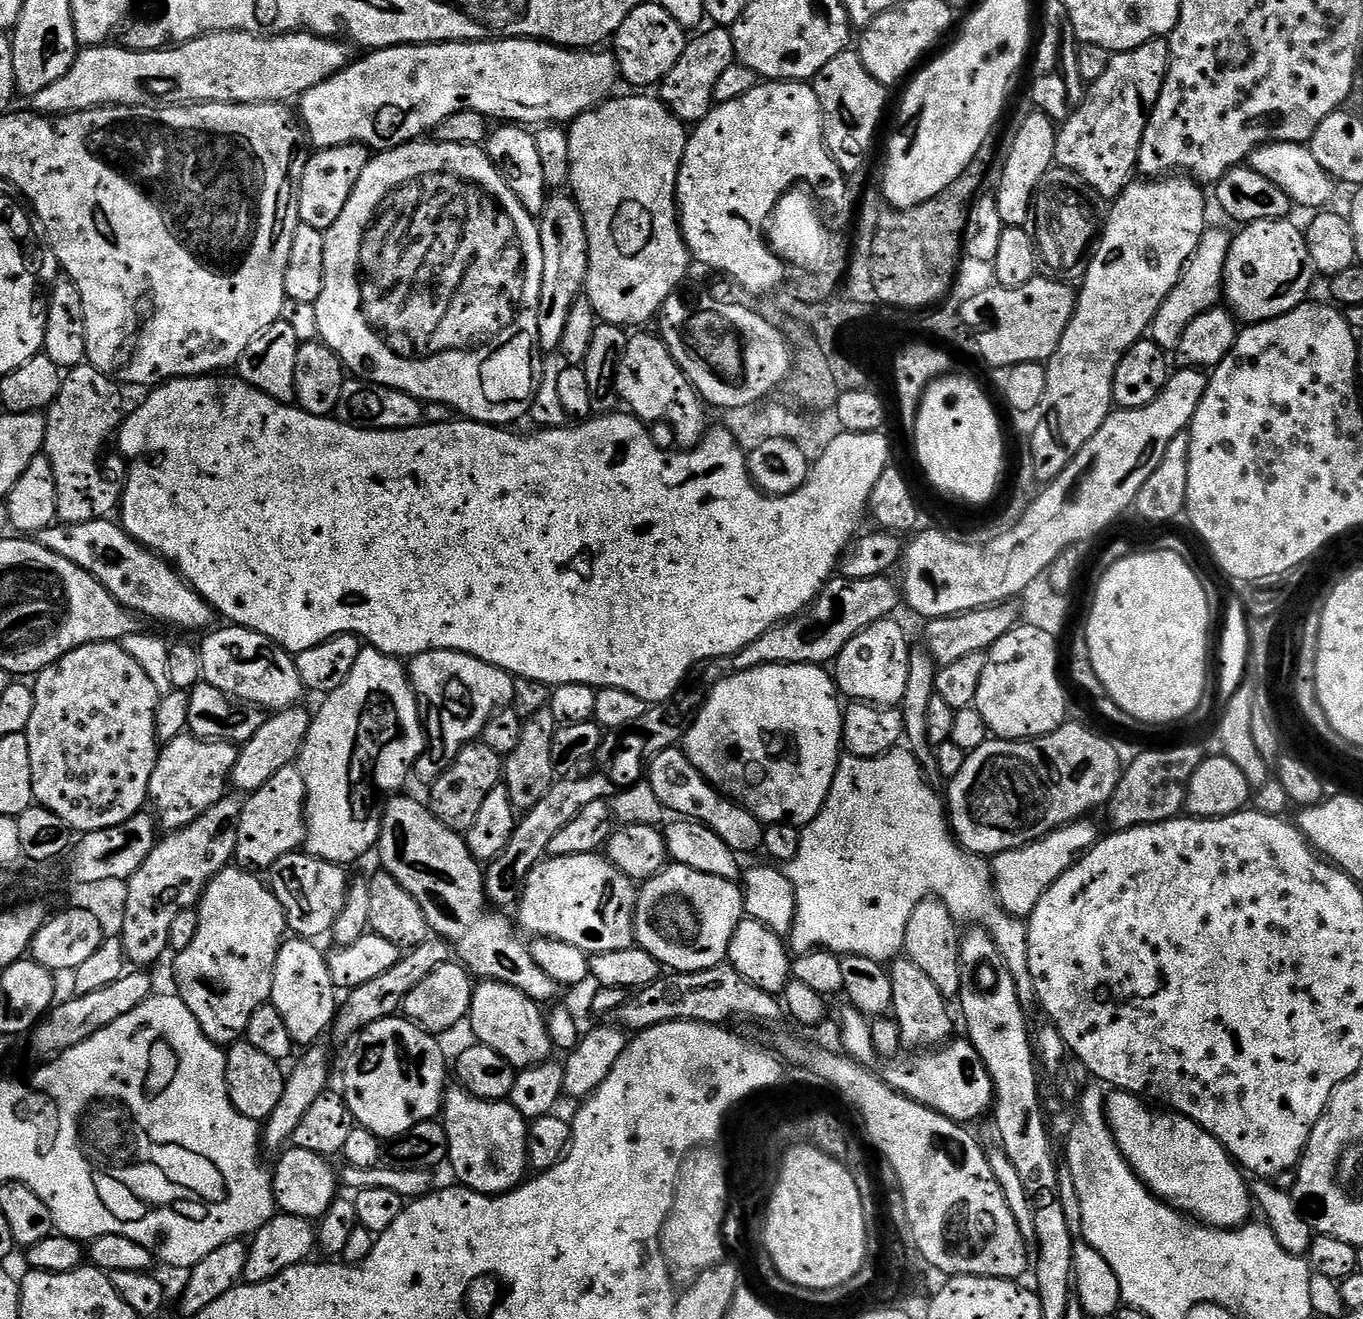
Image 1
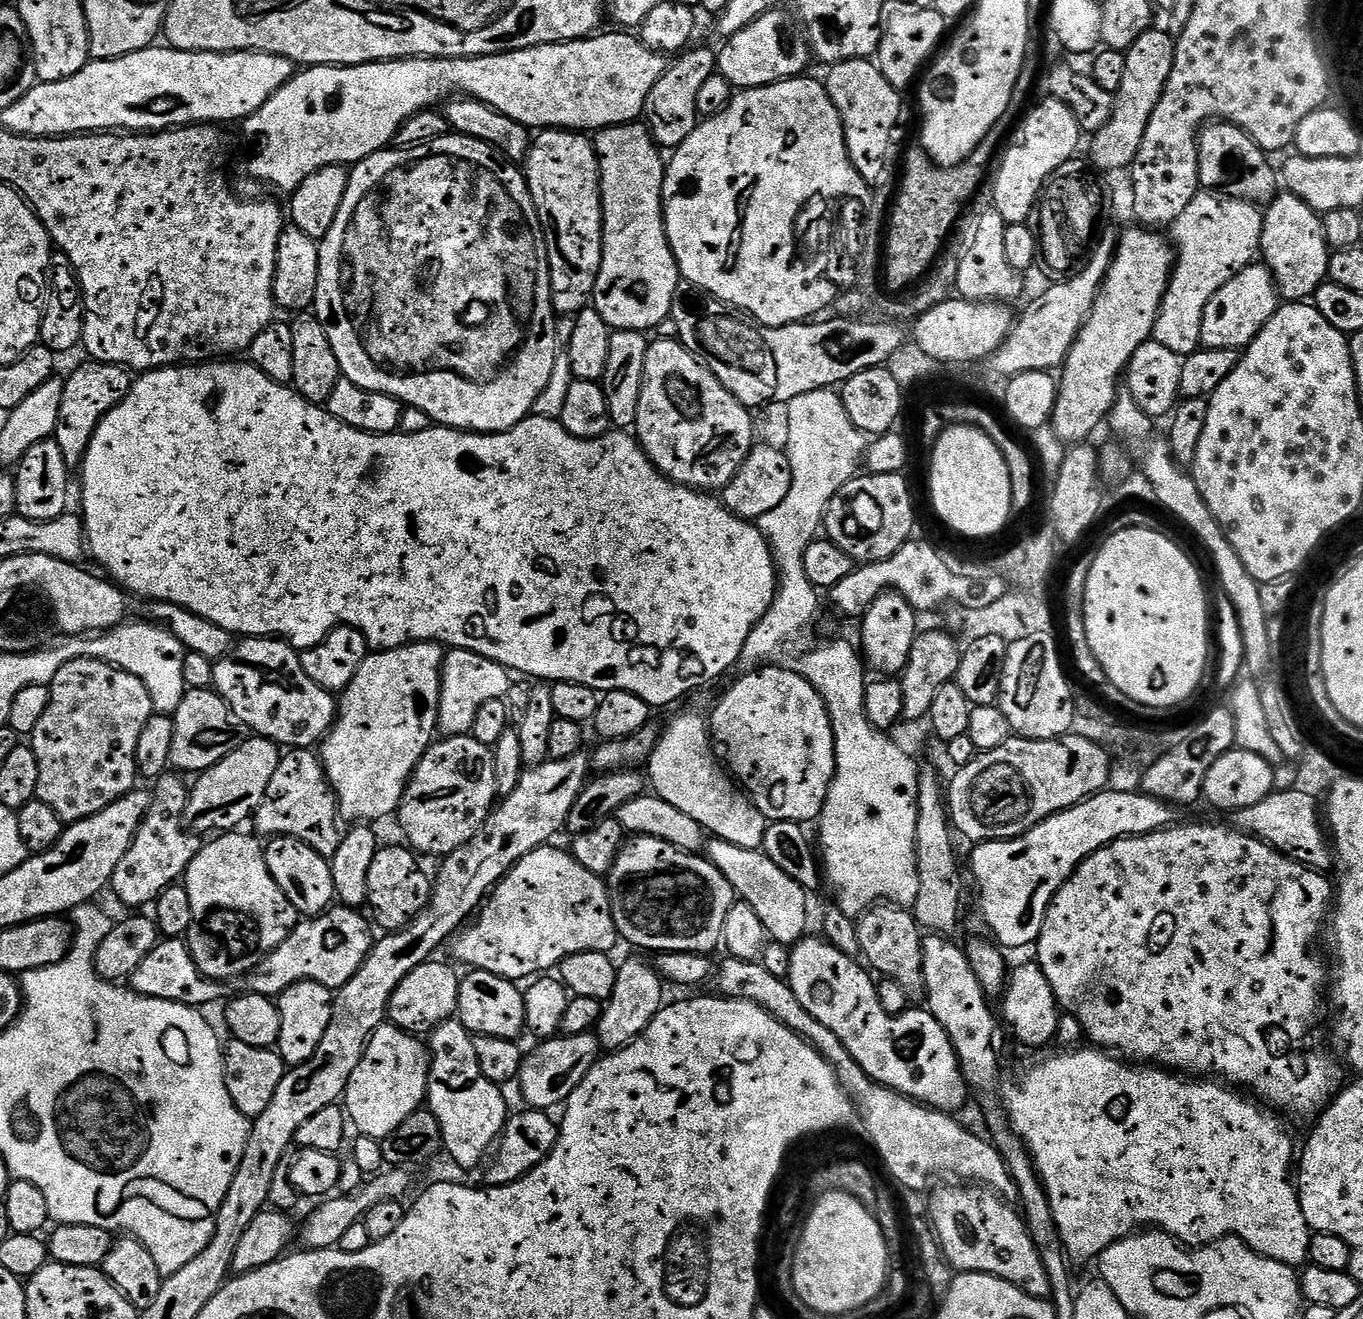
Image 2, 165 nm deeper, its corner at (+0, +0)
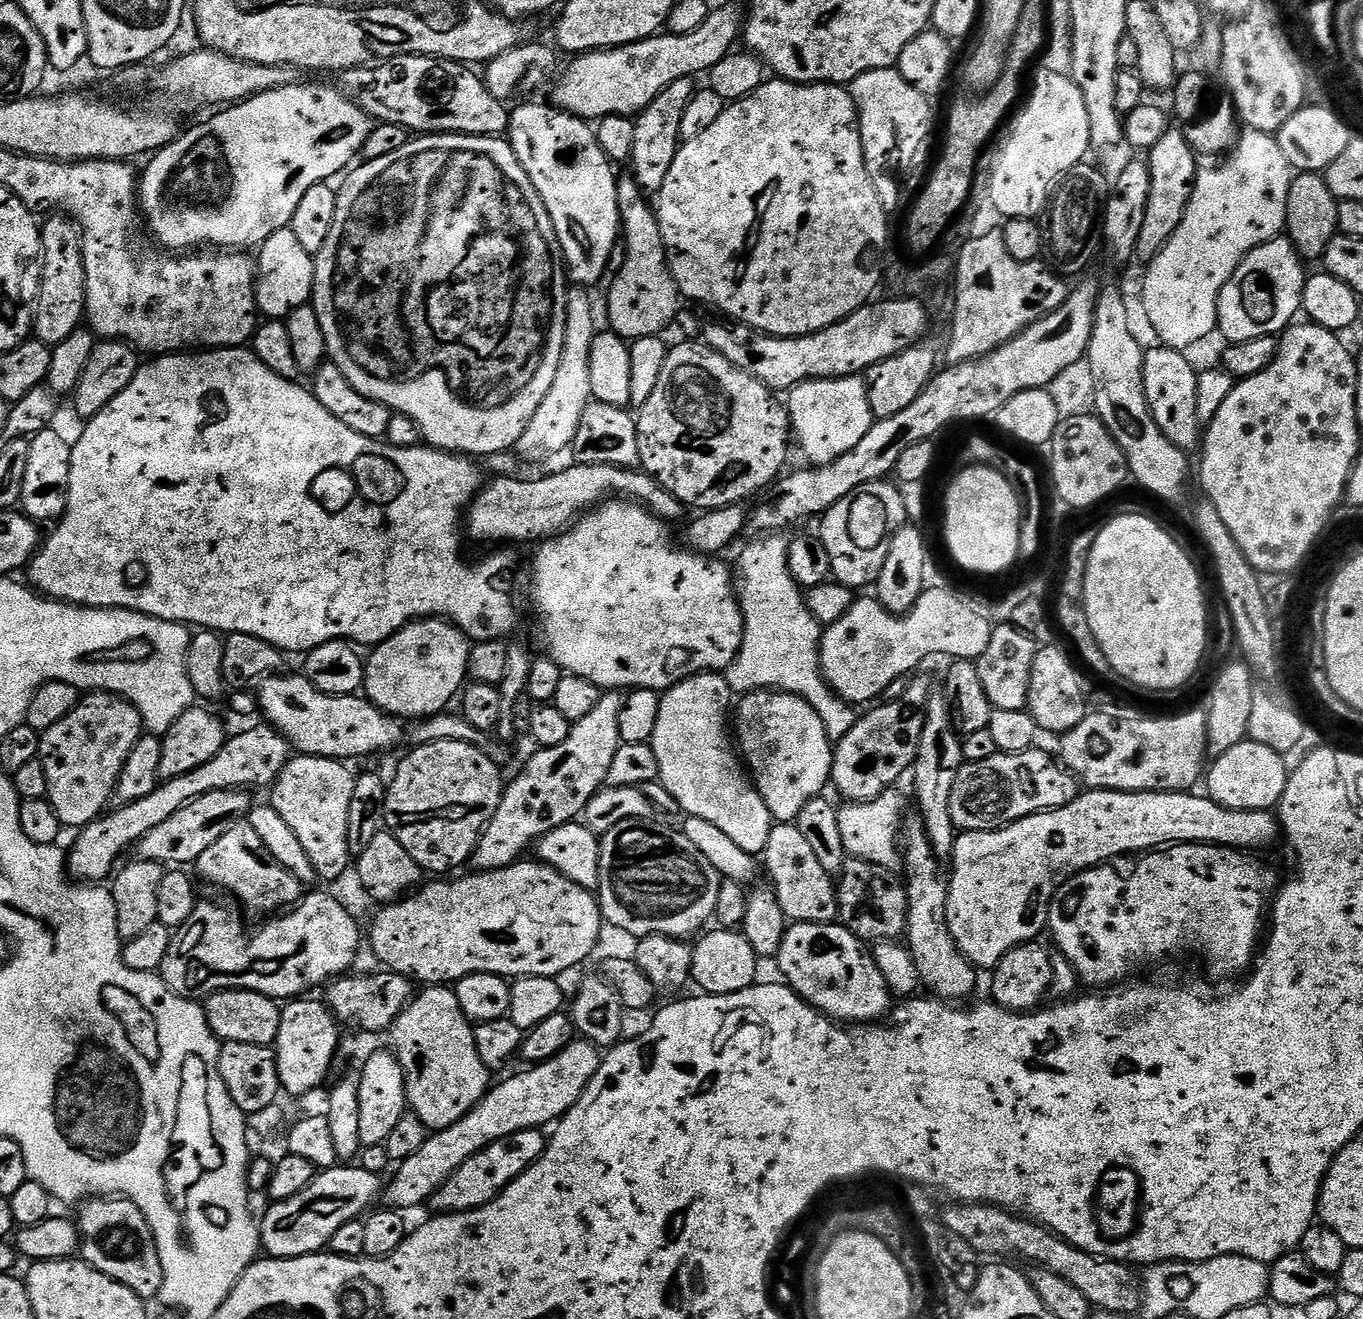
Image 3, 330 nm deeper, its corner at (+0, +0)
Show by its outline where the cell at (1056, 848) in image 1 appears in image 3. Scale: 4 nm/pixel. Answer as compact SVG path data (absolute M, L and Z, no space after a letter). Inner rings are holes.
M1088 790L1076 797L1074 802L1070 802L1061 808L1053 808L1051 812L1035 812L1032 816L1022 818L1013 824L1007 824L1004 828L998 828L994 832L960 832L956 838L956 844L952 847L950 863L950 879L948 881L948 925L950 934L962 950L962 954L977 969L992 970L1002 957L1012 948L1020 944L1027 944L1037 939L1040 931L1045 931L1048 922L1048 909L1057 899L1056 891L1063 889L1072 877L1078 873L1103 865L1105 862L1112 862L1115 856L1120 856L1123 852L1136 852L1135 854L1147 854L1153 850L1159 850L1165 846L1174 844L1215 844L1221 848L1235 848L1237 850L1256 850L1252 848L1264 848L1267 844L1272 844L1276 840L1276 835L1281 835L1282 829L1277 817L1271 811L1262 810L1234 810L1214 802L1206 794L1195 796L1195 791L1186 792L1105 792L1103 790Z

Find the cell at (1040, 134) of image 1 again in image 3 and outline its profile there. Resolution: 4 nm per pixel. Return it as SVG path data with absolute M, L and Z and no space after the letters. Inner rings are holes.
M1045 70L1038 72L1036 81L1032 84L1032 93L1028 96L1028 105L1024 109L1021 107L1007 125L1008 137L995 153L996 161L990 174L990 198L1004 218L1031 220L1039 217L1039 212L1049 207L1050 197L1058 181L1067 176L1068 171L1076 164L1081 163L1087 157L1084 155L1087 154L1088 148L1093 147L1090 138L1090 117L1086 115L1086 102L1082 98L1082 90L1072 81L1071 75Z

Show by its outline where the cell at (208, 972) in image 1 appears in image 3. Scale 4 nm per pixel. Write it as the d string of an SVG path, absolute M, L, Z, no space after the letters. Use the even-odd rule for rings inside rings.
M246 822L235 824L230 830L226 830L226 834L222 834L222 838L218 838L218 842L214 842L210 850L206 850L206 854L196 859L194 868L195 871L200 871L202 879L209 880L210 883L217 884L220 888L225 888L230 895L237 896L237 898L232 898L252 912L276 914L281 910L291 909L302 896L300 880L294 878L290 870L274 862L262 838L258 838L257 832Z

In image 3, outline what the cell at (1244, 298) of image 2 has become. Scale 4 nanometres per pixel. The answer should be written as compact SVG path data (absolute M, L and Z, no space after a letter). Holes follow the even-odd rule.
M1284 234L1256 247L1242 261L1238 270L1234 270L1230 282L1222 286L1218 298L1216 322L1229 344L1250 342L1250 338L1276 336L1283 333L1297 319L1302 308L1306 279L1304 267L1305 261Z

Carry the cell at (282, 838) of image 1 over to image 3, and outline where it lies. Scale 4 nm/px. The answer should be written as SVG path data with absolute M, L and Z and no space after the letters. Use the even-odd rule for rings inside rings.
M296 754L289 759L282 774L270 788L272 808L278 810L286 826L294 830L306 854L310 854L321 881L336 880L350 868L348 827L350 798L354 798L356 776L348 768L351 767L347 763L338 760Z

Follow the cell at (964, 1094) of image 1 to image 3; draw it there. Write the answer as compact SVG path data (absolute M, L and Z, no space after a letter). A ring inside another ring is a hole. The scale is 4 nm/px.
M839 922L793 923L784 933L778 963L785 976L781 977L788 987L793 988L807 1004L813 1004L818 1011L837 1022L863 1026L889 1015L890 993L886 978L882 978L882 970L878 970L865 941Z

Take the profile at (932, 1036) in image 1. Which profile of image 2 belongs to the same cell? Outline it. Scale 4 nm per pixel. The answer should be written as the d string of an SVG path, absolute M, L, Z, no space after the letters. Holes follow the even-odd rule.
M873 906L859 917L856 925L859 955L866 961L867 967L881 977L898 982L906 990L909 1001L920 1002L924 994L924 941L922 929L916 917L904 906Z

